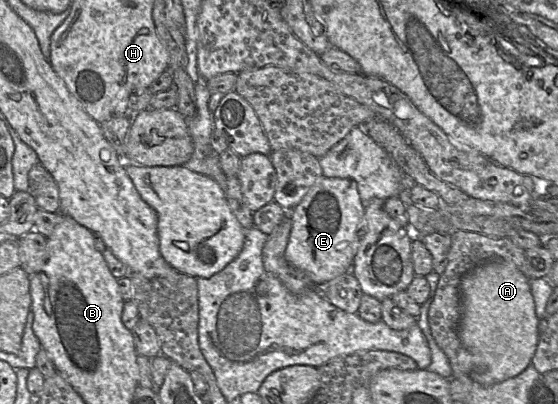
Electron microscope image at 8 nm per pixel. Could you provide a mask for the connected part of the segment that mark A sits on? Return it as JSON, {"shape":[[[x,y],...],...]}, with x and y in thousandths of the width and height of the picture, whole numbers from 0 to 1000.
{"shape":[[[889,641],[837,673],[823,718],[828,780],[821,832],[849,884],[842,936],[876,955],[930,928],[952,901],[964,849],[966,790],[948,691],[918,649]]]}

